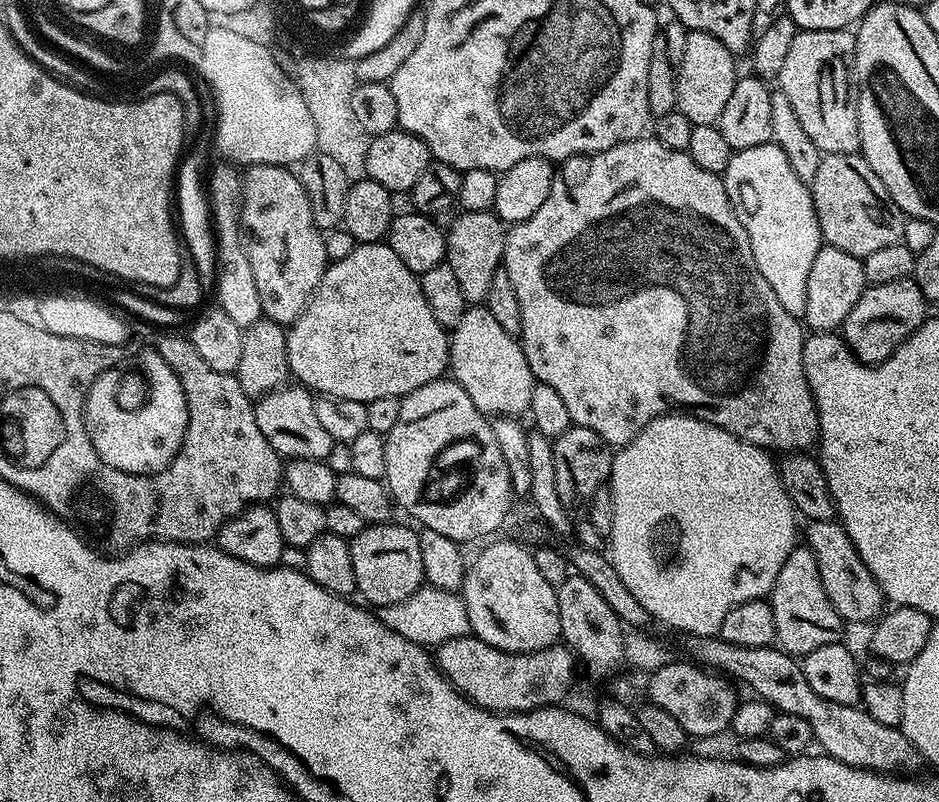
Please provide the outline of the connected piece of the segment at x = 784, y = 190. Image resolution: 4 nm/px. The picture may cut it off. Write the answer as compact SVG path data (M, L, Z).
M773 143L733 151L722 179L734 214L738 214L738 222L742 222L746 238L750 238L750 250L762 278L770 282L770 290L774 290L778 302L782 302L786 314L803 317L806 278L810 278L814 254L822 247L809 185L794 174L790 162L786 162L786 154Z

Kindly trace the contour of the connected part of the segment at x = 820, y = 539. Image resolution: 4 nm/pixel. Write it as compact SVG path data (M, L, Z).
M813 520L807 527L806 546L818 558L818 574L822 574L822 586L826 586L826 598L830 598L834 610L849 625L875 621L886 601L878 582L874 582L874 574L858 558L858 550L854 550L854 542L850 542L850 534L846 534L843 524L836 520Z

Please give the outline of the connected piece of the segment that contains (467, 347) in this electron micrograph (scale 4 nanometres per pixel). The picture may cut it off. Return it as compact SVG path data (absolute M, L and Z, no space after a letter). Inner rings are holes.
M468 306L462 314L462 322L451 329L448 342L448 363L450 365L451 379L457 380L470 394L470 402L478 406L478 410L485 416L514 416L523 417L530 406L530 390L534 383L534 377L530 366L526 362L526 354L520 348L520 341L517 337L506 334L502 326L498 326L494 314L490 314L487 306Z

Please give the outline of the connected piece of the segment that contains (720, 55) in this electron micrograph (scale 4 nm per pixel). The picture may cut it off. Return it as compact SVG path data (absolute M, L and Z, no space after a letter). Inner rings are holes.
M689 31L682 60L675 65L676 111L686 114L693 125L716 124L738 79L736 60L734 53L726 50L718 38L705 32Z

